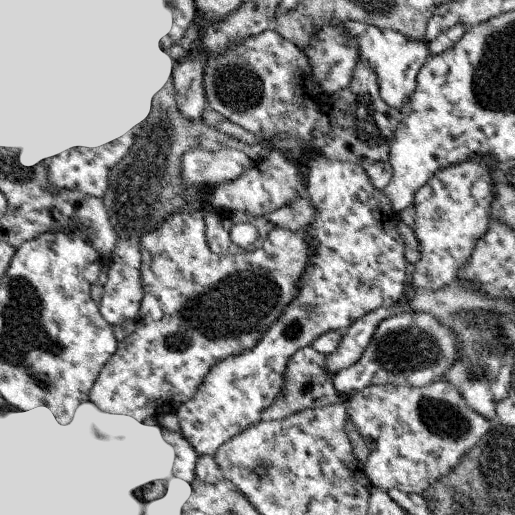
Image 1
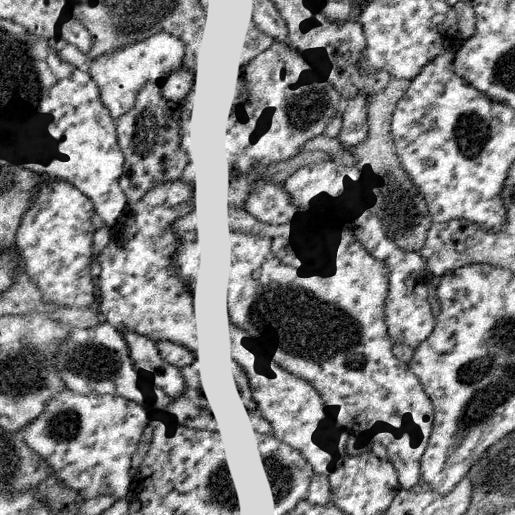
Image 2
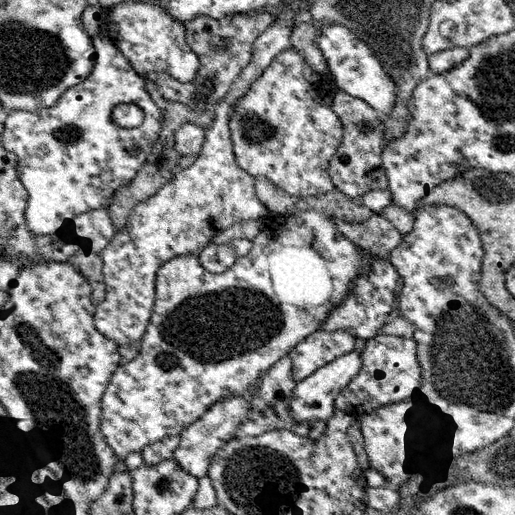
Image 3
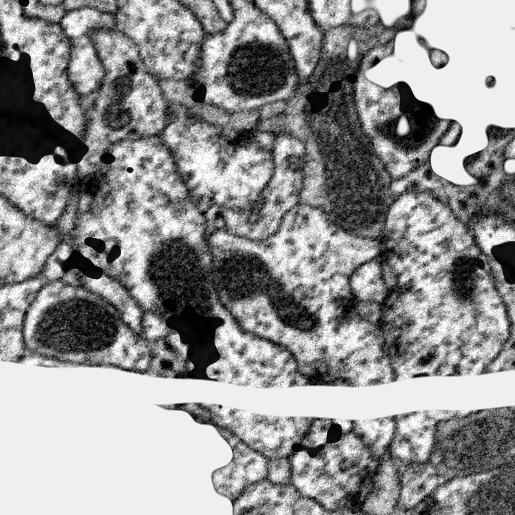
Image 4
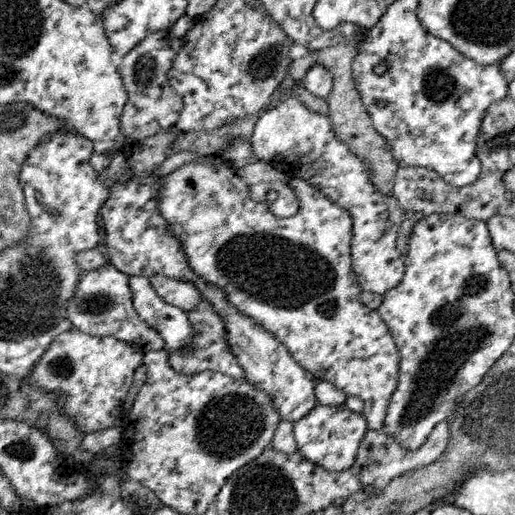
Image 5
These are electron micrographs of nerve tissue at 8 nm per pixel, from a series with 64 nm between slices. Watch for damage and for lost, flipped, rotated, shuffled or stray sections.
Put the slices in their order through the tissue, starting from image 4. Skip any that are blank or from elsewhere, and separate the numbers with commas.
4, 1, 2, 5, 3

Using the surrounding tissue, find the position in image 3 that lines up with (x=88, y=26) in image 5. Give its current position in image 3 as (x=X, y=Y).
(x=424, y=91)

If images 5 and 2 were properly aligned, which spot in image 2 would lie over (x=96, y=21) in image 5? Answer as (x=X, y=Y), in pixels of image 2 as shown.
(x=94, y=81)

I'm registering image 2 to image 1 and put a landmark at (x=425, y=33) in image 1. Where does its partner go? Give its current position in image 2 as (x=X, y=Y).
(x=86, y=42)

